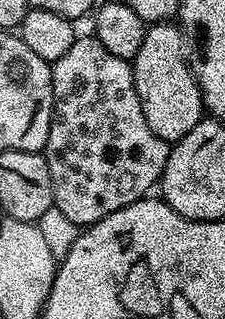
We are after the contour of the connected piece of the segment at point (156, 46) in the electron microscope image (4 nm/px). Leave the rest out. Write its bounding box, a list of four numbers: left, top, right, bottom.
[131,21,205,144]

